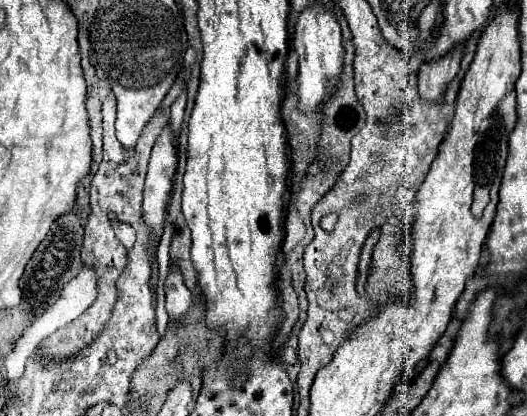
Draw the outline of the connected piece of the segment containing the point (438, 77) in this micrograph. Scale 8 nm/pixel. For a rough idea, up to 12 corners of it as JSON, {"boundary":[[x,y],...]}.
{"boundary":[[455,45],[437,61],[421,63],[419,93],[425,101],[443,95],[463,57]]}

